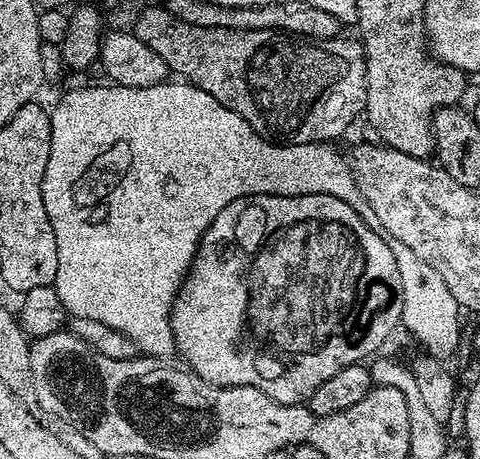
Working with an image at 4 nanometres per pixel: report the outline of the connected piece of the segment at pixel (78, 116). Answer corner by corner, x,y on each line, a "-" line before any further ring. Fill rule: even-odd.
166,82
146,88
128,88
122,84
104,83
75,88
65,93
55,108
51,108
49,112
52,130
51,154
48,155
47,166
44,168
41,189
43,190
44,209
47,210
47,218
55,230
55,246
59,254
55,287
66,313
70,317
86,316
87,318
95,318
95,322
104,322
106,326
111,326
111,330
119,330
131,337
142,353
158,358
168,357
168,352
172,353
175,348
173,331
169,321
169,315
173,309
173,299
181,291
181,282
185,279
185,273
188,272
189,265
193,262
193,256
197,252
197,244
201,240
201,235
209,229
209,224
217,217
219,210
223,210
228,204
238,200
240,196
327,194
339,198
339,202
347,202
347,206
351,206
351,210
355,210
355,214
359,214
359,218
363,218
367,227
375,230
375,234
379,234
379,238
383,238
383,242
392,246
395,262
399,266
399,278
401,281
405,280
403,296
451,295
451,290
447,290
447,282
443,282
443,278
439,278
439,274
435,274
435,270
431,270
431,266
427,266
427,262
423,262
423,258
419,258
411,250
407,250
407,246
397,243
395,234
387,234
383,222
379,222
375,210
371,210
371,202
367,202
367,198
363,198
363,194
353,177
350,161
346,157
344,160
339,153
329,148
331,146
328,143
278,144
272,140
267,140
260,136
239,114
235,114
235,110
227,110
227,106
223,106
223,102
211,98
211,94
207,94
207,90
199,90
192,82
173,82
177,84

